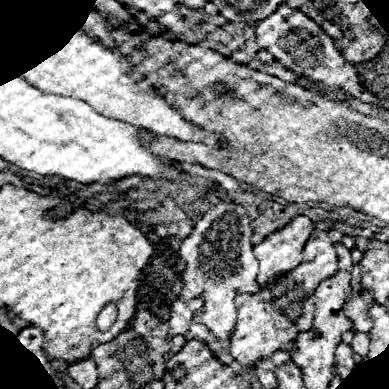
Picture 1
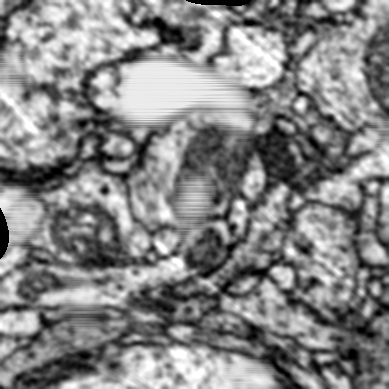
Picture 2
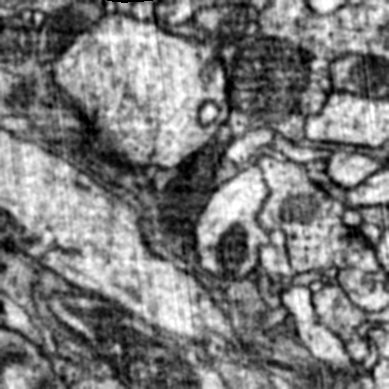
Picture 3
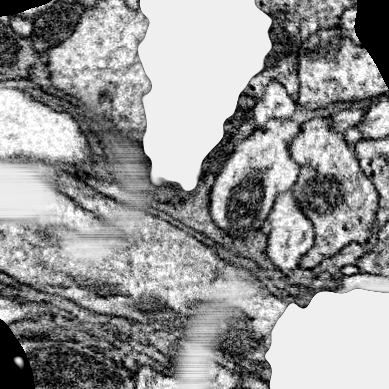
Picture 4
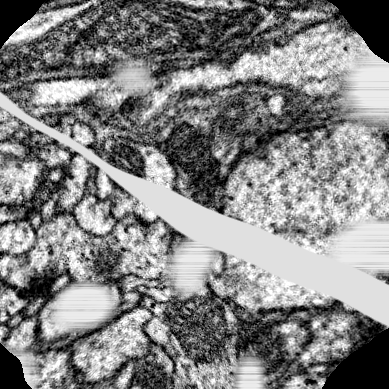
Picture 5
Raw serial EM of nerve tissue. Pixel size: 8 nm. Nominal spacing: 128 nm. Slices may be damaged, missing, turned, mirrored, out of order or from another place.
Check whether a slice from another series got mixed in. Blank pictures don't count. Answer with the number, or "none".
2

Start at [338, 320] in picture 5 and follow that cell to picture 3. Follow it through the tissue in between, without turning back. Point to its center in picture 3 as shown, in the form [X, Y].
[177, 6]

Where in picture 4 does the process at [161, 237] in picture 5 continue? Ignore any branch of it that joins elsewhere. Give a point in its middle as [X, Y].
[330, 185]

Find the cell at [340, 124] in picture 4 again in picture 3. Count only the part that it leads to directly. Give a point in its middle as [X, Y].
[298, 155]

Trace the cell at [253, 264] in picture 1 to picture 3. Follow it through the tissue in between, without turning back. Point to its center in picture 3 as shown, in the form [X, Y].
[227, 236]

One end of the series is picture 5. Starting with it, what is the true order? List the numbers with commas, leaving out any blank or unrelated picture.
5, 3, 4, 1

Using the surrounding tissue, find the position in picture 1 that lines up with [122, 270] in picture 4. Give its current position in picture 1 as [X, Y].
[181, 85]

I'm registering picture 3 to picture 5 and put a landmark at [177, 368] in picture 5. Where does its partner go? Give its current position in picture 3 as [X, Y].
[323, 71]

